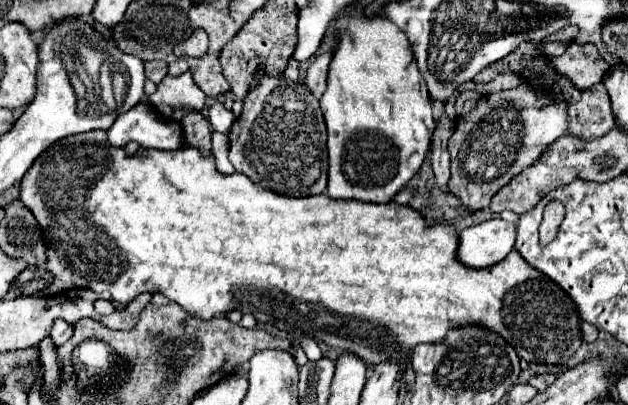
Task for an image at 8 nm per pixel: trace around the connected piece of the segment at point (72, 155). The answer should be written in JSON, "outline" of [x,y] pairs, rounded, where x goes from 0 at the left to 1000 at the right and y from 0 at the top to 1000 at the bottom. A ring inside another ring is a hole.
{"outline":[[[145,321],[145,326],[107,336],[94,346],[91,356],[78,360],[75,375],[65,380],[53,400],[53,410],[43,420],[43,430],[33,444],[30,489],[53,523],[53,533],[59,538],[62,558],[72,573],[72,588],[78,602],[75,662],[88,681],[84,701],[65,726],[59,726],[59,736],[72,736],[72,731],[113,716],[113,711],[145,711],[148,721],[174,721],[180,741],[202,751],[212,741],[212,731],[225,721],[240,721],[240,726],[256,721],[269,741],[291,756],[301,775],[326,785],[326,790],[346,775],[358,775],[365,765],[381,765],[387,775],[403,775],[409,795],[438,800],[444,815],[454,815],[470,840],[476,840],[479,830],[492,830],[537,864],[562,869],[565,879],[575,879],[591,904],[604,894],[642,899],[642,943],[648,948],[658,948],[661,938],[661,919],[654,909],[658,859],[670,844],[702,844],[709,840],[712,820],[721,810],[769,805],[779,820],[791,820],[791,830],[804,835],[804,844],[811,844],[823,864],[826,884],[839,894],[852,894],[852,899],[896,899],[903,864],[928,844],[925,780],[919,780],[919,760],[912,760],[912,746],[906,741],[906,731],[900,731],[900,721],[893,721],[893,711],[887,711],[887,701],[881,701],[874,681],[836,652],[836,642],[830,642],[830,627],[823,617],[814,617],[811,642],[798,642],[788,657],[747,662],[728,642],[731,583],[725,573],[725,558],[709,543],[680,553],[670,523],[651,509],[639,509],[632,499],[594,504],[594,499],[572,499],[572,494],[527,494],[518,479],[505,479],[495,489],[454,489],[454,484],[435,479],[403,454],[393,435],[384,435],[381,425],[368,435],[349,430],[342,415],[339,385],[323,390],[311,365],[291,365],[291,370],[275,370],[275,375],[223,365],[205,390],[199,365],[180,365],[170,356],[170,331],[164,321]]]}

